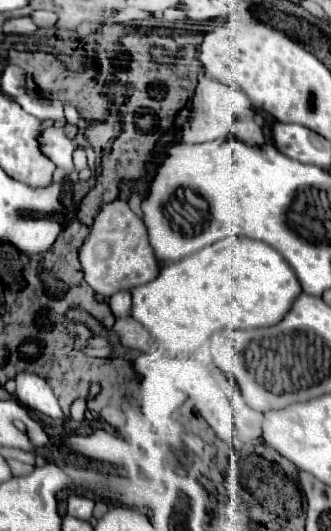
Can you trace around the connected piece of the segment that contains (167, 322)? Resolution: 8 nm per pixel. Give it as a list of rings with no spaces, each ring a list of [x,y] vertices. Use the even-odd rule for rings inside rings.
[[[228,236],[202,250],[166,264],[154,282],[146,286],[138,286],[132,290],[132,316],[150,330],[154,336],[156,346],[166,356],[188,356],[214,330],[232,328],[232,330],[246,330],[246,328],[262,328],[278,324],[292,308],[294,300],[302,294],[302,286],[290,268],[290,264],[266,242],[244,238],[244,236]]]

